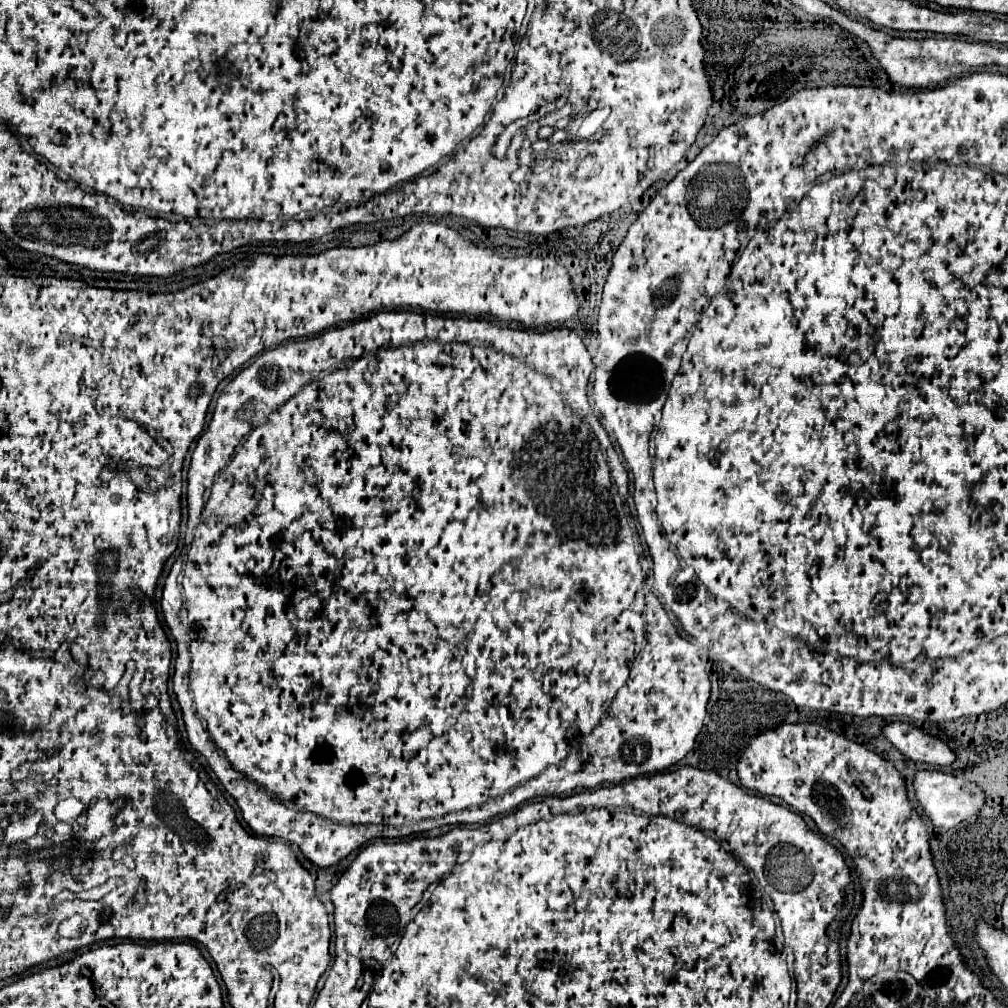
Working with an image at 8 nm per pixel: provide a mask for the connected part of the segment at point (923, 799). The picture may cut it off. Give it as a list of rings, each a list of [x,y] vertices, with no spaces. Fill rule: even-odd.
[[[918,771],[914,777],[914,789],[916,789],[918,803],[924,807],[934,827],[942,827],[942,829],[956,827],[958,823],[976,815],[984,805],[984,791],[980,789],[980,785],[940,771]]]

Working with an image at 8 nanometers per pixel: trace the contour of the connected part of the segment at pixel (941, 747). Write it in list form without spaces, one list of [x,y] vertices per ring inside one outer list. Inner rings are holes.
[[[892,723],[884,727],[884,737],[900,749],[912,761],[922,761],[928,765],[952,765],[956,753],[938,737],[910,725],[910,723]]]

